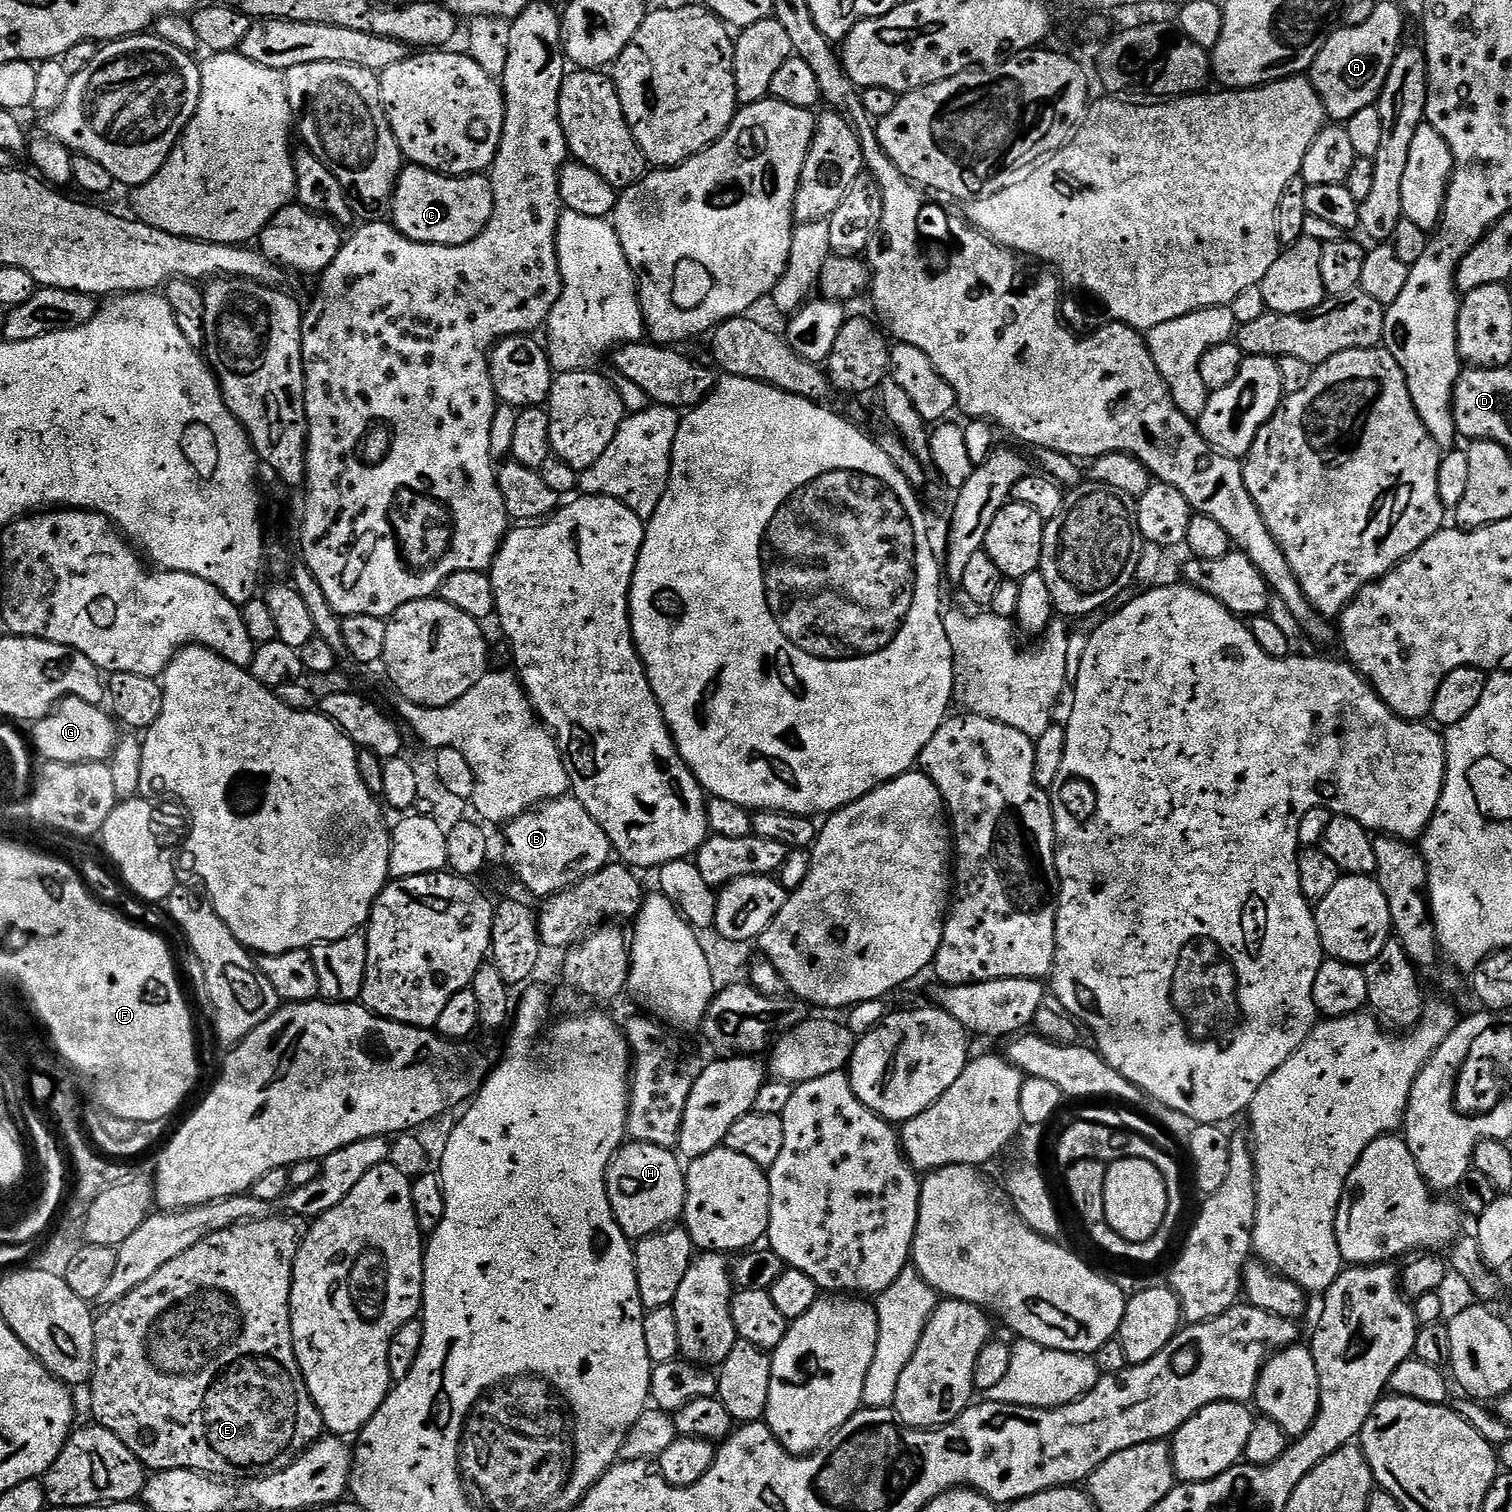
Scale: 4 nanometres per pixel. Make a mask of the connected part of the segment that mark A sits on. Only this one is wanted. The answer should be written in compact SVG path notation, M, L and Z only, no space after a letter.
M1377 3L1374 14L1362 22L1362 26L1341 26L1335 34L1322 46L1318 58L1310 69L1310 79L1314 90L1324 103L1324 111L1333 121L1347 122L1358 110L1373 107L1380 99L1386 78L1390 74L1390 66L1394 66L1396 53L1402 47L1400 35L1404 32L1404 12L1396 4Z

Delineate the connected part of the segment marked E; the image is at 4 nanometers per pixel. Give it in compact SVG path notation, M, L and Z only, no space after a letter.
M270 1214L264 1220L246 1220L202 1238L198 1246L190 1246L190 1250L186 1250L186 1254L178 1254L178 1258L170 1258L170 1262L146 1278L142 1286L130 1290L126 1298L107 1305L103 1309L104 1313L95 1317L96 1349L90 1381L92 1416L96 1419L93 1421L99 1427L110 1430L114 1438L122 1438L126 1450L130 1450L130 1454L134 1454L134 1458L138 1458L145 1469L152 1472L194 1470L208 1476L227 1478L232 1482L260 1480L264 1476L286 1470L286 1466L293 1464L306 1449L325 1435L322 1414L310 1398L292 1345L292 1271L304 1240L306 1220L302 1216L283 1215Z

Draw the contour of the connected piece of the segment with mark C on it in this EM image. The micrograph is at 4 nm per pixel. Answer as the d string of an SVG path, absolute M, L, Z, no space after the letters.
M408 166L396 180L390 205L390 223L408 240L449 248L478 238L490 222L493 210L492 181L487 175L445 176L443 172Z

